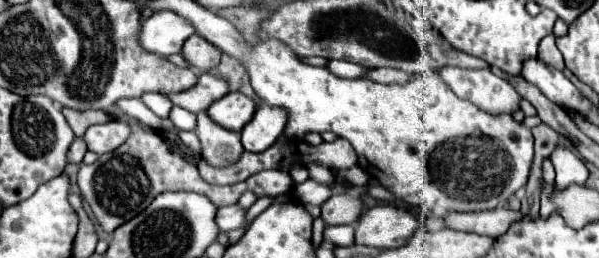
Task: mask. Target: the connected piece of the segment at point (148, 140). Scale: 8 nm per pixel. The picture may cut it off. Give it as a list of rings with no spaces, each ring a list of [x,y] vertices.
[[[113,106],[109,110],[109,114],[115,120],[121,120],[121,122],[129,124],[131,136],[117,150],[113,150],[109,154],[101,154],[89,166],[83,164],[79,174],[77,174],[81,196],[85,196],[85,200],[91,206],[95,218],[99,220],[101,228],[109,234],[115,228],[119,228],[121,224],[135,218],[141,210],[145,210],[151,204],[151,200],[157,194],[161,194],[165,190],[201,192],[201,194],[213,198],[213,204],[229,206],[229,204],[235,204],[241,197],[241,192],[245,192],[245,190],[253,190],[257,196],[279,196],[279,194],[285,194],[287,190],[291,190],[291,186],[293,186],[291,176],[283,170],[261,170],[261,172],[249,176],[247,180],[243,180],[239,184],[213,186],[199,176],[199,170],[197,170],[195,164],[187,162],[179,152],[173,152],[171,146],[163,140],[163,136],[155,128],[123,114],[119,110],[119,106]]]

